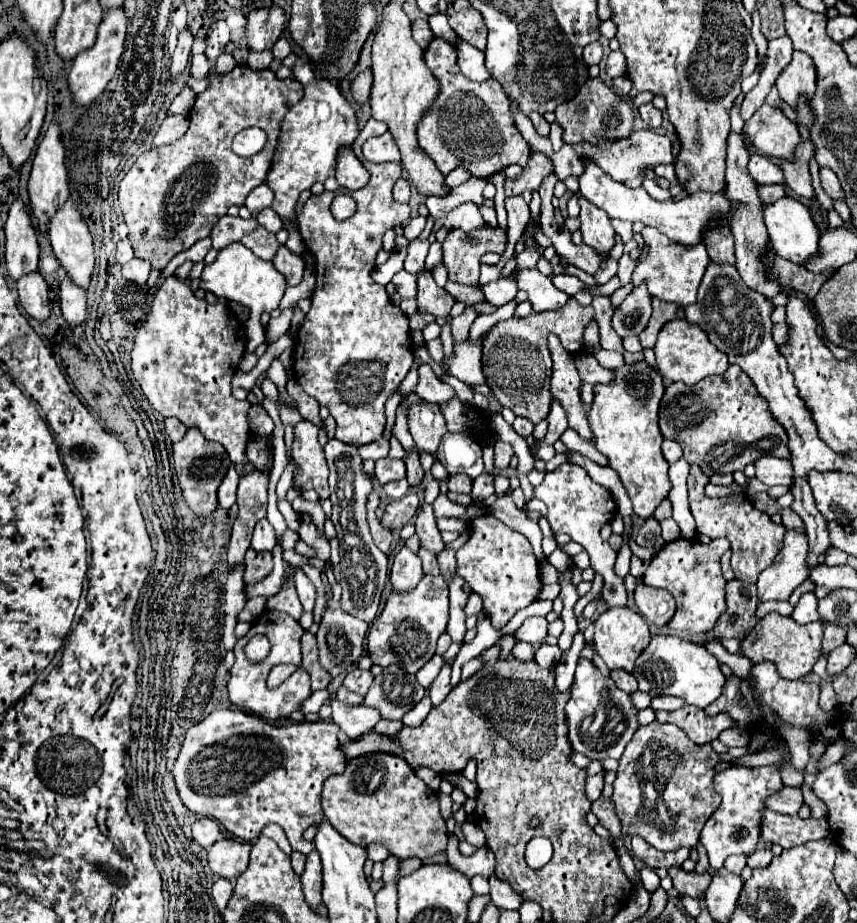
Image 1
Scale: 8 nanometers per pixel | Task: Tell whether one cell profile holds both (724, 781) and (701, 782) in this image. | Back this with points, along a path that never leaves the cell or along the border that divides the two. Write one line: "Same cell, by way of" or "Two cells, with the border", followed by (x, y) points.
Two cells, with the border (699, 844), (699, 838), (706, 821), (708, 821), (721, 803), (721, 797), (716, 793), (713, 786), (715, 773)

